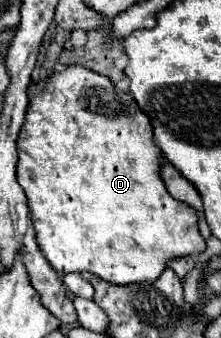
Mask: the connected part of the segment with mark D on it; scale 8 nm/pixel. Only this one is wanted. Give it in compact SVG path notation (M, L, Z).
M66 66L62 72L50 74L46 80L30 82L28 88L28 110L26 110L26 122L18 136L18 164L16 164L16 178L22 190L28 198L28 208L32 216L32 228L36 234L36 244L44 258L50 262L50 266L56 272L68 274L68 272L90 272L98 278L112 282L112 284L134 284L134 282L152 282L156 280L164 268L166 262L178 256L196 256L200 250L204 250L204 238L198 232L198 216L196 210L190 206L184 206L182 202L176 202L168 190L164 190L164 182L160 182L160 162L162 152L152 142L152 124L148 122L148 116L140 112L134 98L128 92L120 92L106 76L96 74L92 70L86 70L84 66Z

